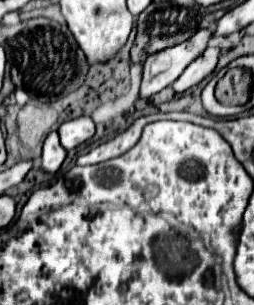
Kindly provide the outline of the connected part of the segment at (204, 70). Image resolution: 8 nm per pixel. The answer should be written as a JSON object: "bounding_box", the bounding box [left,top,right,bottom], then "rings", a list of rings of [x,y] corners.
{"bounding_box":[172,46,222,92],"rings":[[[212,46],[206,48],[206,50],[202,52],[202,56],[198,56],[198,58],[180,74],[180,78],[172,84],[172,88],[174,88],[176,92],[186,92],[186,90],[190,90],[192,86],[196,86],[198,82],[202,82],[208,74],[214,72],[220,54],[222,54],[222,48],[212,48]]]}

